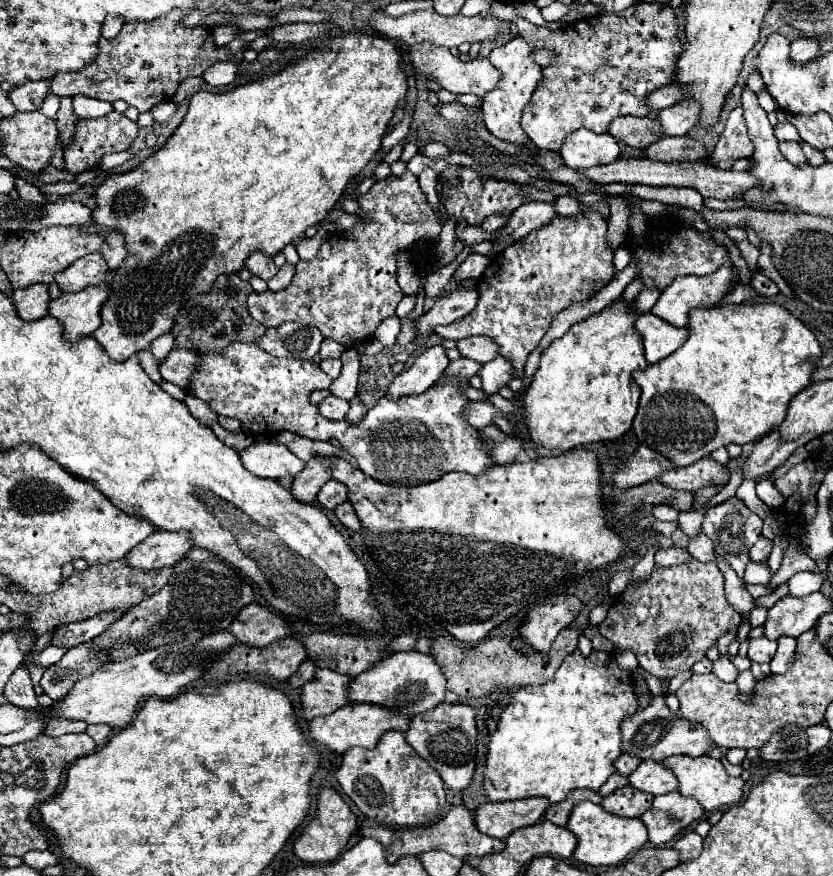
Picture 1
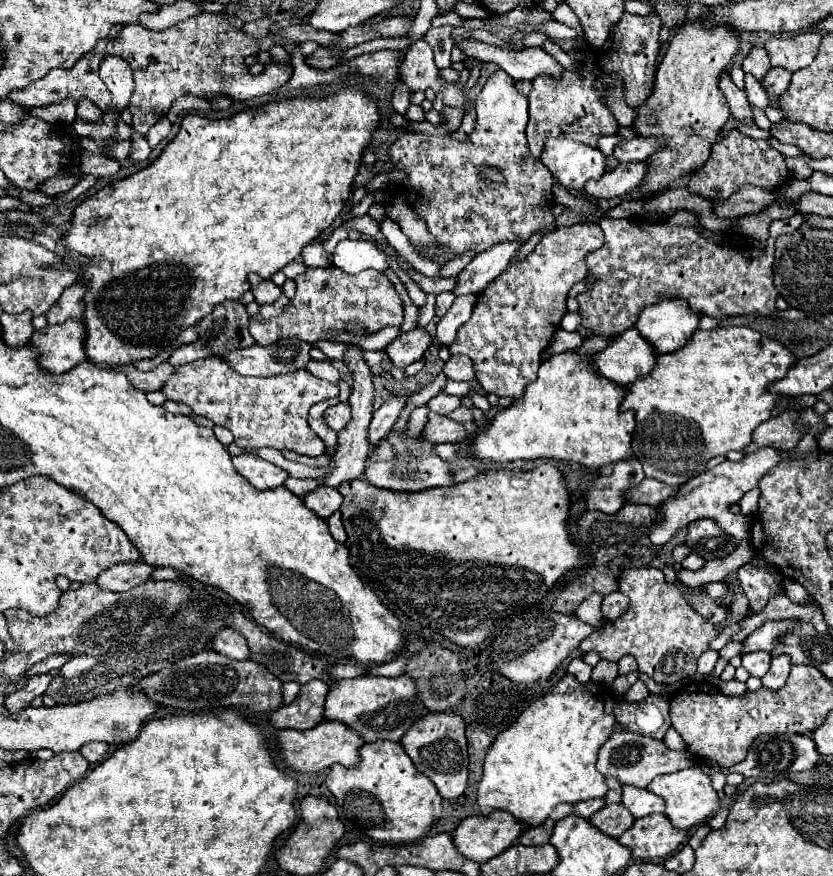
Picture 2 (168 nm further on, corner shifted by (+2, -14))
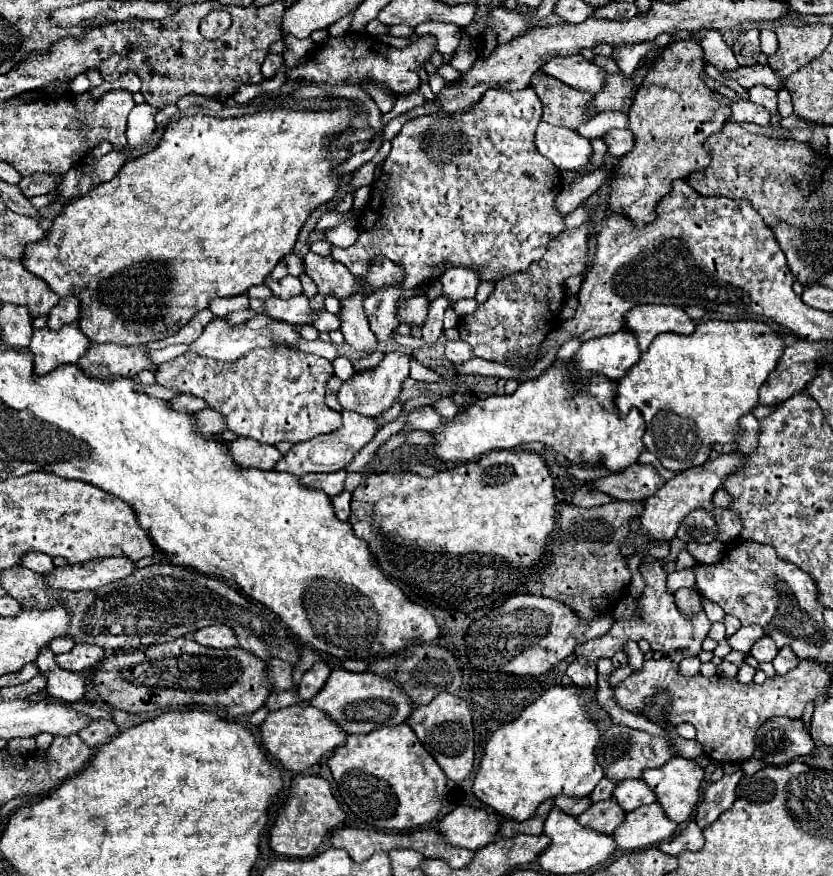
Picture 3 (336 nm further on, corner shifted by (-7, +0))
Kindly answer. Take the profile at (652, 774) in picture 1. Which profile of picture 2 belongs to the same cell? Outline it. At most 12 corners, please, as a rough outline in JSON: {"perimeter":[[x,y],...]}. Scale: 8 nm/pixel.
{"perimeter":[[623,786],[623,800],[635,818],[665,812],[665,802],[647,788]]}

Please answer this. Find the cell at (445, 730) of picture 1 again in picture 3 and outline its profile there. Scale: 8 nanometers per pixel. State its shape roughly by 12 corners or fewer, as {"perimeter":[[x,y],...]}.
{"perimeter":[[448,692],[408,718],[448,780],[474,766],[468,704]]}

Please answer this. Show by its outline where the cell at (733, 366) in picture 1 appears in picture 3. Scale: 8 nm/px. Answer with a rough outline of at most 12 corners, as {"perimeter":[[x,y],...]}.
{"perimeter":[[754,320],[654,338],[618,380],[664,468],[736,440],[782,338]]}

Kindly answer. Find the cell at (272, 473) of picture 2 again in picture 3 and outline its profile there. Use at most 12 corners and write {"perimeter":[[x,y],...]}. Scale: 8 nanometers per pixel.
{"perimeter":[[252,438],[228,444],[240,468],[272,470],[282,458],[276,446]]}

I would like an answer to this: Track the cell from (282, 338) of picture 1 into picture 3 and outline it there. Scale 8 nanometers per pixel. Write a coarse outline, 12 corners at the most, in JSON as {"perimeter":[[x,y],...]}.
{"perimeter":[[258,314],[206,324],[190,352],[234,362],[260,346],[294,348],[294,324]]}

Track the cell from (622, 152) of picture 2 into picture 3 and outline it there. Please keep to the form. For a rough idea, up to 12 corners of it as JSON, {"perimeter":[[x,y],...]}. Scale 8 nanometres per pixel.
{"perimeter":[[608,130],[602,136],[608,154],[622,158],[632,150],[632,132]]}

